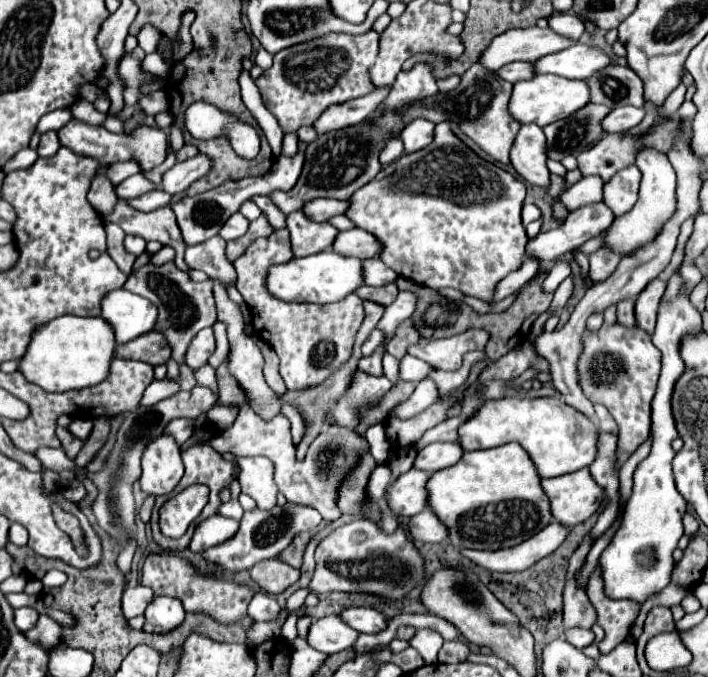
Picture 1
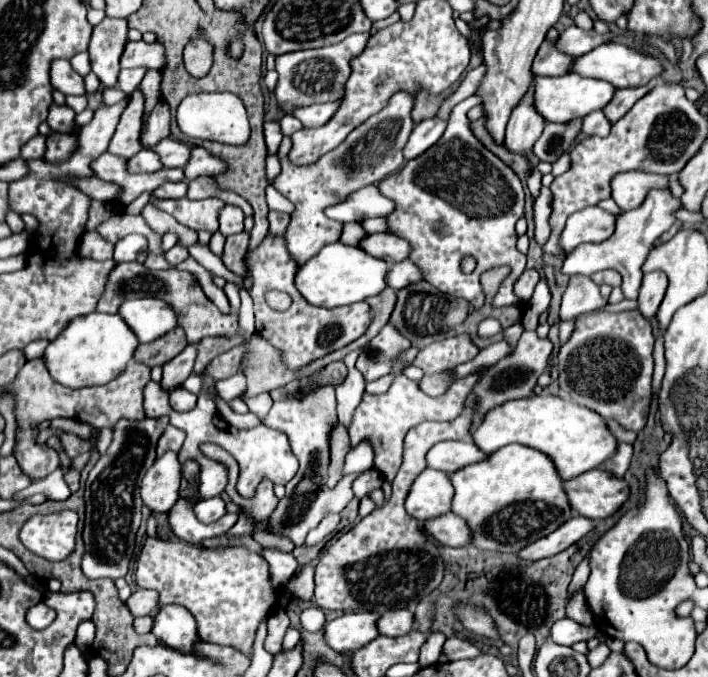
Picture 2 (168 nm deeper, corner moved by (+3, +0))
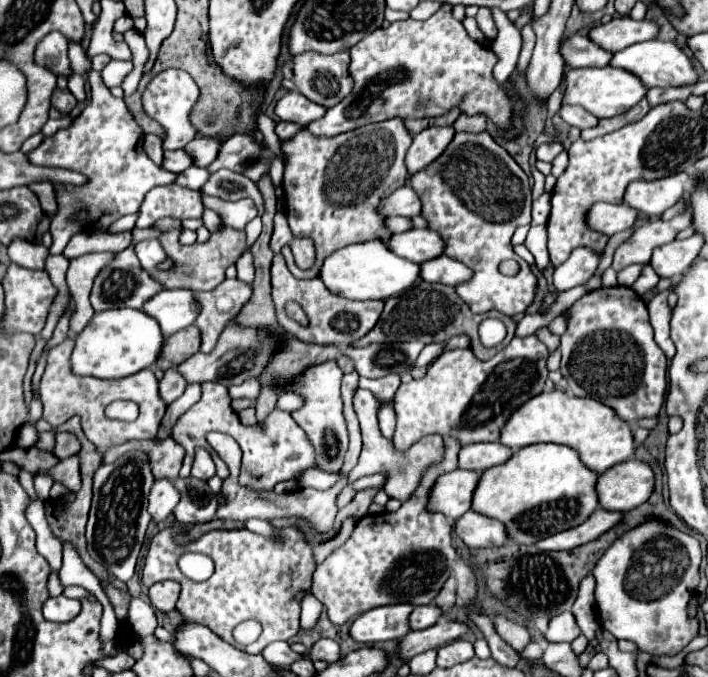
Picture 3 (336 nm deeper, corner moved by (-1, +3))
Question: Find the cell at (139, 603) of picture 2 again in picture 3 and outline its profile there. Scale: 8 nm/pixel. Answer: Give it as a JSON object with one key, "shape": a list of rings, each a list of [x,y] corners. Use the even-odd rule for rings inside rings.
{"shape":[[[161,581],[149,587],[149,599],[151,605],[163,613],[169,613],[175,609],[175,603],[179,599],[179,583],[177,581]]]}

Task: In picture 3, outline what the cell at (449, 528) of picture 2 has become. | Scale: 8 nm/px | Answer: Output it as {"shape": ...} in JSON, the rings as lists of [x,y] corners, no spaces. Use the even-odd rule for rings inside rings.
{"shape":[[[467,511],[461,519],[457,519],[455,533],[471,549],[501,547],[509,541],[507,529],[503,529],[501,521],[483,517],[481,513],[475,513],[475,511]]]}

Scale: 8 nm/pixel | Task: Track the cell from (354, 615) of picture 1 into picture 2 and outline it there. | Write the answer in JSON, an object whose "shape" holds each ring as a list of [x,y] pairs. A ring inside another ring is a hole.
{"shape":[[[389,610],[379,616],[377,630],[381,636],[403,636],[411,632],[413,614],[409,610]]]}

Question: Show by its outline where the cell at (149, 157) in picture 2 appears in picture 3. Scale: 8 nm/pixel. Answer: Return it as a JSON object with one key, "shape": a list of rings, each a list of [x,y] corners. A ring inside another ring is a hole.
{"shape":[[[179,149],[179,151],[165,151],[165,161],[163,161],[163,169],[171,171],[171,173],[183,173],[187,167],[193,165],[193,157]]]}

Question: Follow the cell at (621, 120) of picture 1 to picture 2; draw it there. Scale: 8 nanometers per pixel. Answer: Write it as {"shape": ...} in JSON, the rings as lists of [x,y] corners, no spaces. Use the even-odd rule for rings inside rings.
{"shape":[[[601,110],[593,112],[591,116],[583,118],[583,132],[589,136],[607,136],[611,132],[611,122]]]}

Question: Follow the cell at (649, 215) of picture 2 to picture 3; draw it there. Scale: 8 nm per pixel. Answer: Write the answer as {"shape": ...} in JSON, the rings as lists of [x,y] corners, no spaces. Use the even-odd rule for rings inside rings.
{"shape":[[[579,247],[571,253],[571,257],[559,265],[553,273],[553,287],[557,293],[563,293],[571,287],[577,287],[577,285],[583,285],[587,283],[587,279],[593,277],[593,273],[597,271],[597,265],[599,265],[601,257],[587,249],[587,247]]]}

